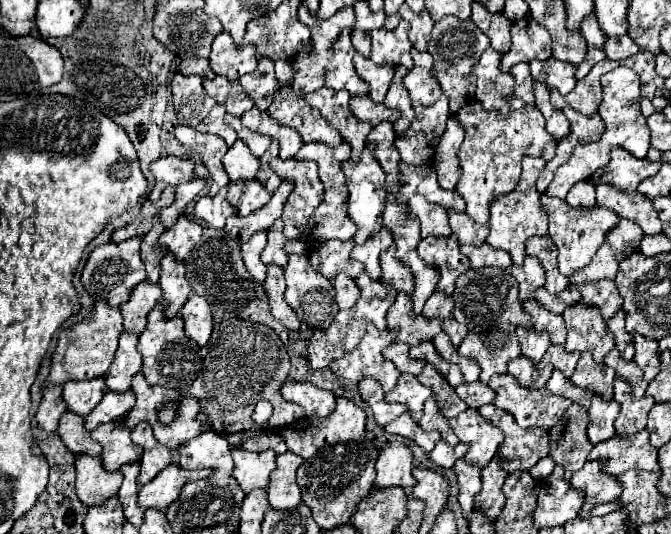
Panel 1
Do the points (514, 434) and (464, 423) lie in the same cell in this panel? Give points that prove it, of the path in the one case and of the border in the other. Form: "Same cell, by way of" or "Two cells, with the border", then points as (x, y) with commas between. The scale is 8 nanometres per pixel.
Two cells, with the border (478, 410), (478, 413), (486, 421), (488, 421), (488, 423), (495, 425), (503, 433), (503, 443), (499, 446), (497, 456)

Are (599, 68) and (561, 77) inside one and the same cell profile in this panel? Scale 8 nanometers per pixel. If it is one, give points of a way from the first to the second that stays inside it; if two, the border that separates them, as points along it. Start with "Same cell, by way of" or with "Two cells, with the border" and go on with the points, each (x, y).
Two cells, with the border (549, 91), (557, 89), (562, 95), (569, 95), (574, 90), (577, 80)

